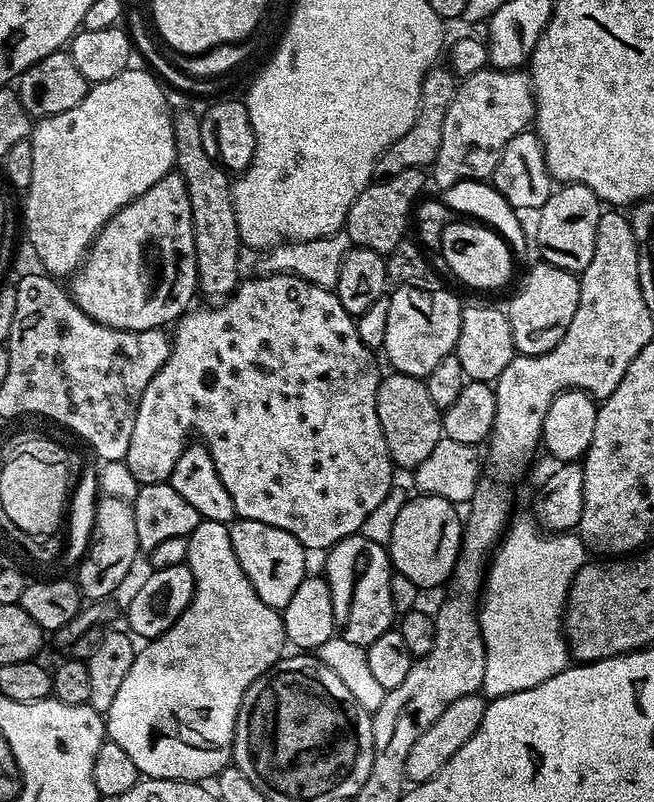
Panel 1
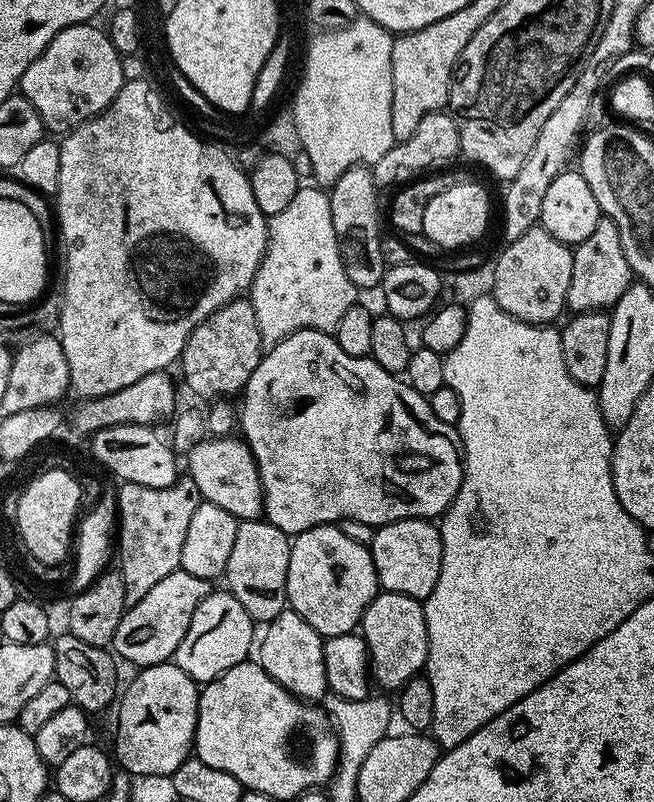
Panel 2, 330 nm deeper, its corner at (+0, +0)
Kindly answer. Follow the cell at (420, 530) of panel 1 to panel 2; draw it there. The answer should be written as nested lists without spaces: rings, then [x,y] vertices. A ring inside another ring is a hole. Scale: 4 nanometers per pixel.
[[[428,518],[399,520],[393,524],[379,525],[370,543],[379,587],[383,591],[406,594],[423,602],[438,582],[438,574],[442,570],[443,545],[439,527]]]

